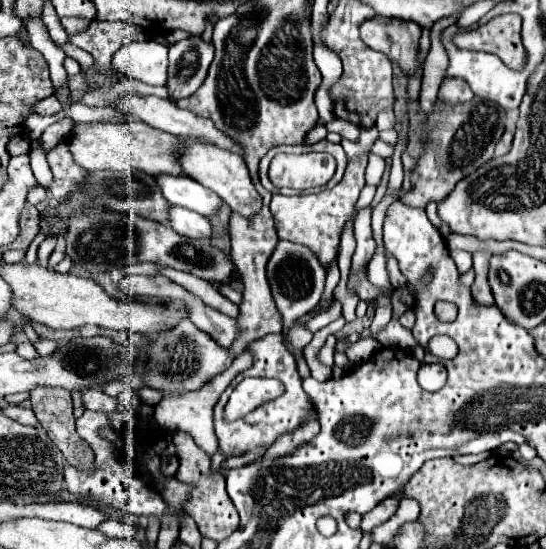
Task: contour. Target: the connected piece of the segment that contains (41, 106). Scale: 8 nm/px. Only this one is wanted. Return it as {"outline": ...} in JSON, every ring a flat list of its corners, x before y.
{"outline":[[50,95,50,97,34,103,30,109,32,109,32,113,38,113,38,115,56,115,62,109,62,105,54,95]]}

